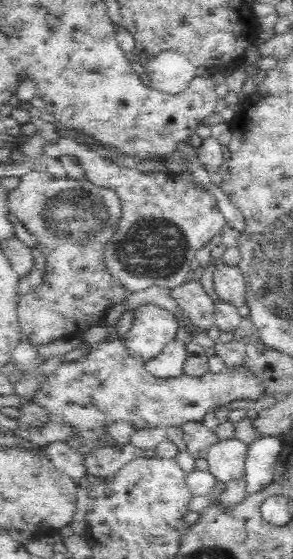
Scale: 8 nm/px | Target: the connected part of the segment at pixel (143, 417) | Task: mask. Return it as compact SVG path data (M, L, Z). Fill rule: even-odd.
M123 340L107 341L78 360L62 363L55 375L39 386L34 403L48 412L51 421L78 429L80 434L66 442L85 455L100 446L99 437L115 421L128 421L138 429L180 427L187 421L202 421L209 411L232 401L257 401L267 395L264 377L255 375L248 367L226 367L221 373L207 372L201 376L184 373L165 380L147 373L144 365L143 359L129 355Z

